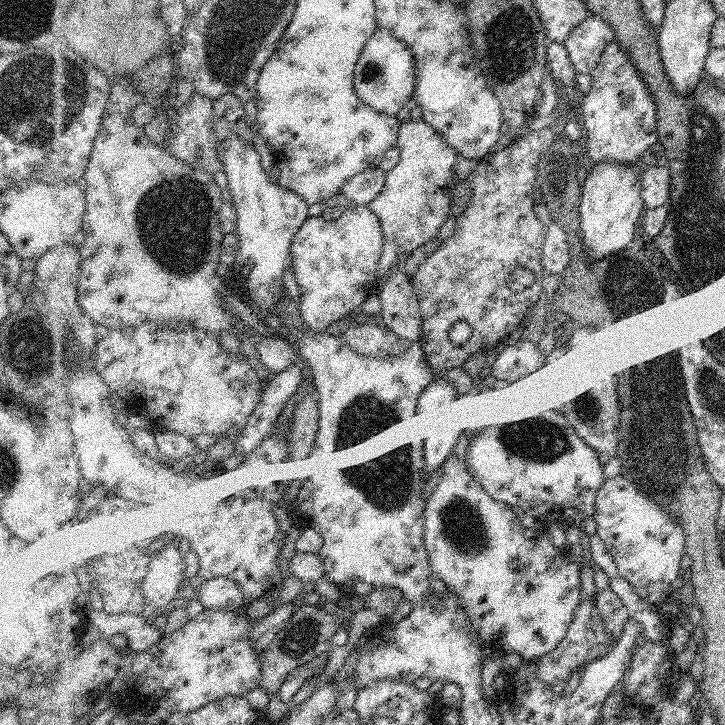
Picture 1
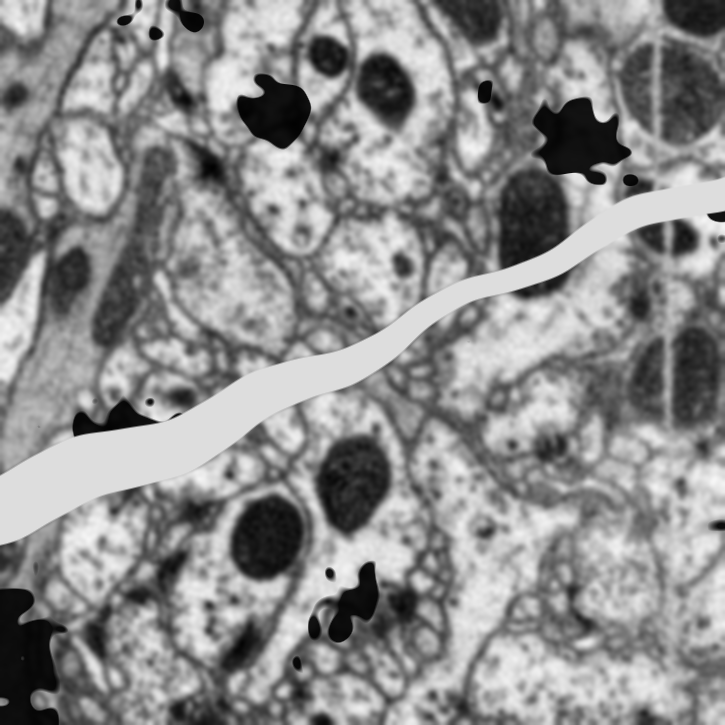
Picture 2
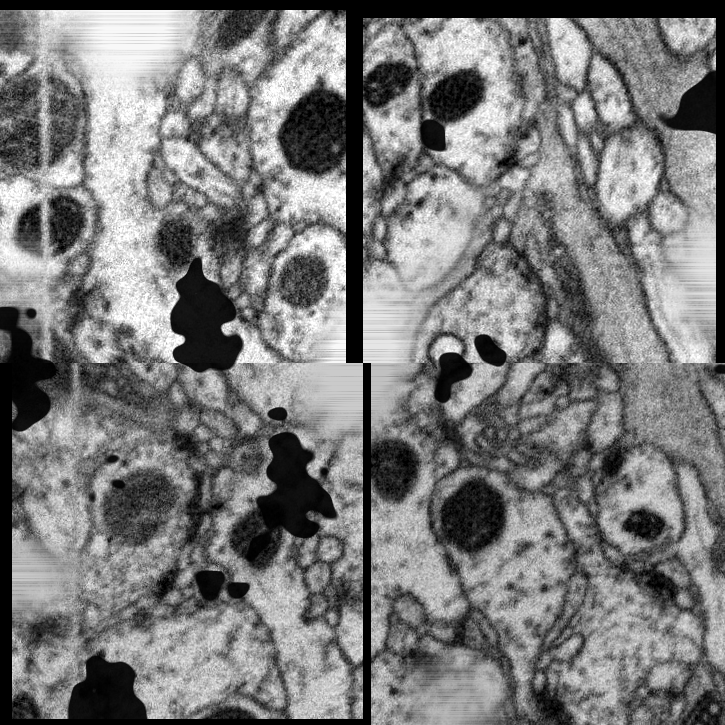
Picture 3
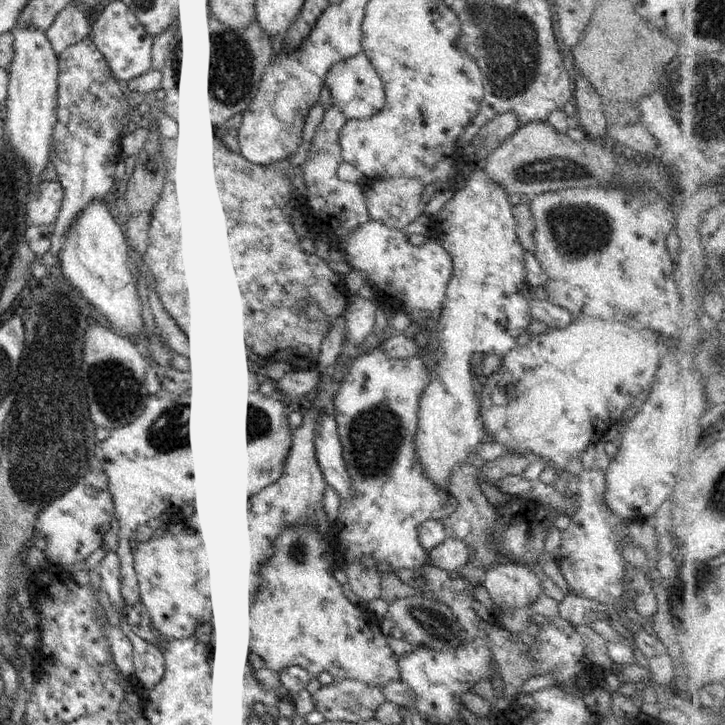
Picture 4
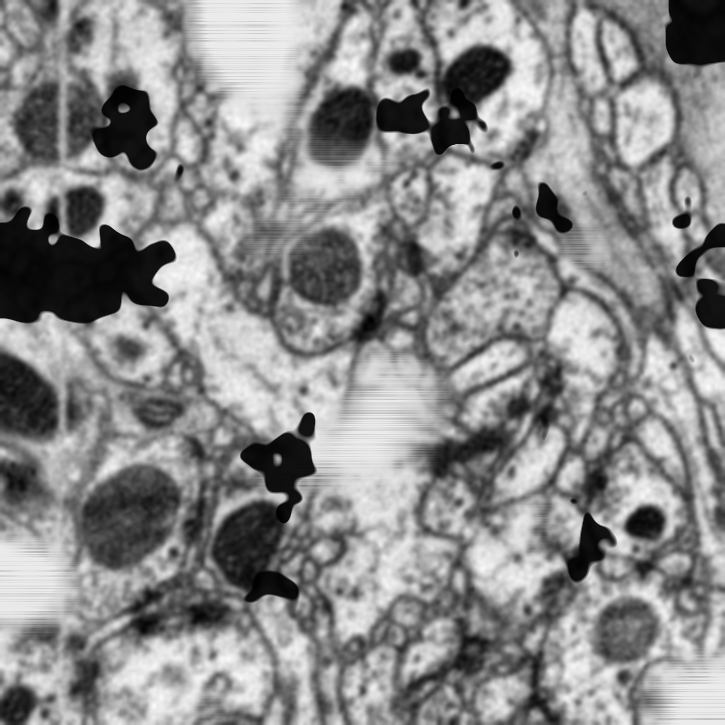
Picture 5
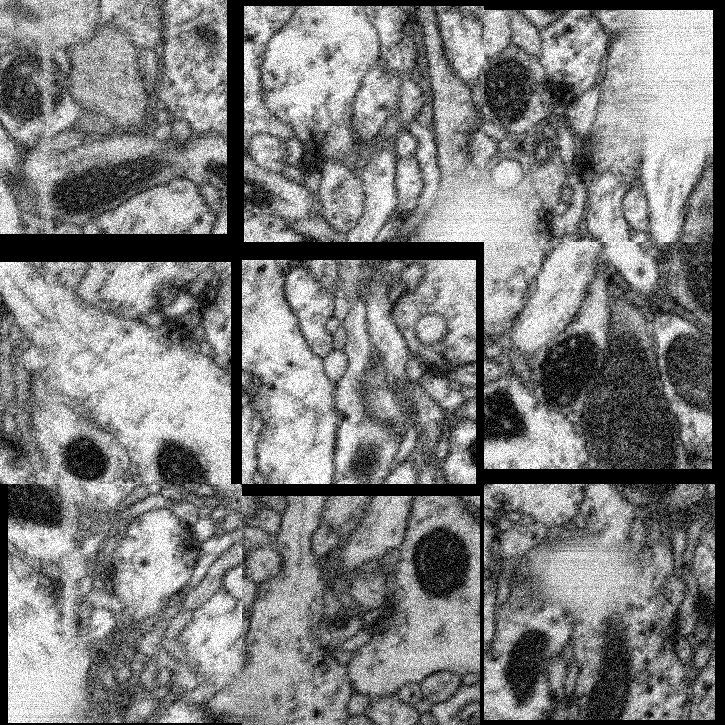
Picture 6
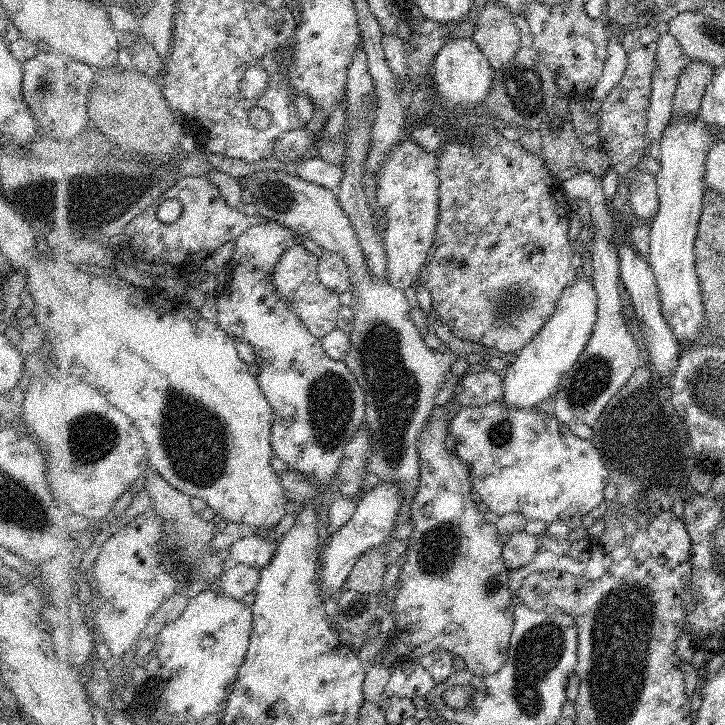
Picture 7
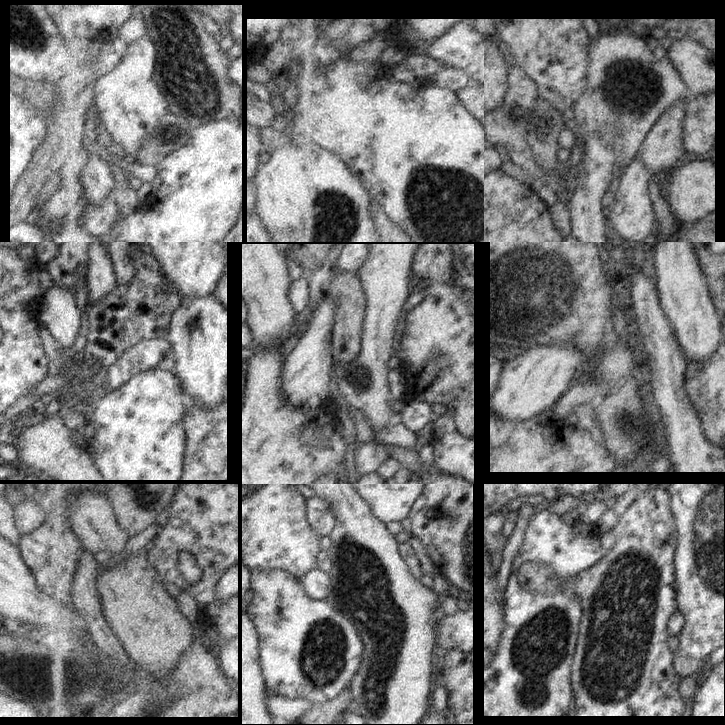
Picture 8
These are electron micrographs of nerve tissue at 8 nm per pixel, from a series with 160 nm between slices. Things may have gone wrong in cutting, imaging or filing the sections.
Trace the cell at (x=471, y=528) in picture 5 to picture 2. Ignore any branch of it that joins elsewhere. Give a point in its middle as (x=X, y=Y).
(x=224, y=583)

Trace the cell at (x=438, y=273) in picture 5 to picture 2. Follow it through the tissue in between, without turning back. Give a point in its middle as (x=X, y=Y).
(x=284, y=193)

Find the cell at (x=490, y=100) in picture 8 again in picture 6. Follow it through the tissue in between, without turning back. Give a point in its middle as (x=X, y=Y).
(x=489, y=23)

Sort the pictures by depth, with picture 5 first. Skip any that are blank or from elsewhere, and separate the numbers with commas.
5, 3, 2, 1, 4, 6, 7, 8

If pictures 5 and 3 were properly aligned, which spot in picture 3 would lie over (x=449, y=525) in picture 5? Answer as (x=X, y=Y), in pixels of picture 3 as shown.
(x=457, y=525)

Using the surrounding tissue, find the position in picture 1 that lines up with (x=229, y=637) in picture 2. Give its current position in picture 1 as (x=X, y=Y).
(x=506, y=636)

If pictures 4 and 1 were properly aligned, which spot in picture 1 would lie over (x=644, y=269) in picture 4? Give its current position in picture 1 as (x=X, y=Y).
(x=103, y=262)

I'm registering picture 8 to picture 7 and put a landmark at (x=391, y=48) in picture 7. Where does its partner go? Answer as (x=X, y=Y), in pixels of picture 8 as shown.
(x=134, y=286)

